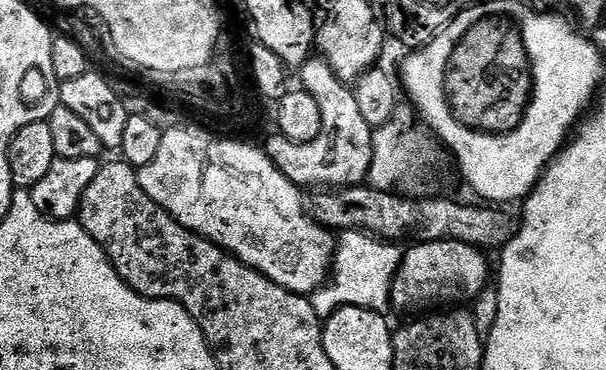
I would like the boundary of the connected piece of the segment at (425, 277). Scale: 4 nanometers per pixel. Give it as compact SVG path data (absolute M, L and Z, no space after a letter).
M439 239L433 243L420 241L412 246L416 247L403 252L396 280L392 283L392 307L395 310L428 313L449 305L464 305L475 301L489 286L488 259L484 256L487 254L481 248L453 239Z

